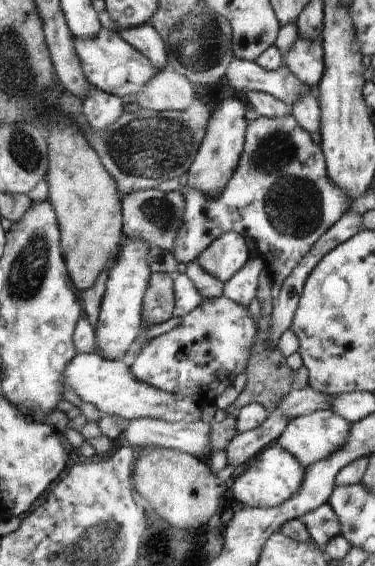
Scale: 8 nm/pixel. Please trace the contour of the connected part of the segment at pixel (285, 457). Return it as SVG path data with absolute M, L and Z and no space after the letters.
M272 444L270 448L261 450L260 454L246 462L246 466L237 471L228 484L229 491L240 503L258 508L274 508L286 503L304 483L305 468L292 456L291 452L284 450L281 444Z

